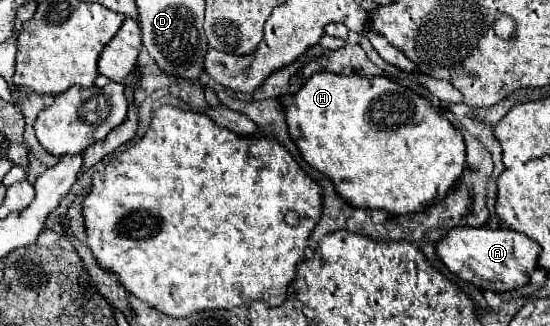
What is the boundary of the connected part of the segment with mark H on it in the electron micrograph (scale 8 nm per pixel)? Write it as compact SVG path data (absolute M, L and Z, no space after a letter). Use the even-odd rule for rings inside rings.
M318 72L314 74L294 96L294 102L286 108L286 122L288 122L288 130L290 130L290 136L296 140L300 152L302 152L302 158L316 170L324 172L326 176L330 176L330 180L334 182L336 190L340 192L340 196L350 204L350 206L356 206L356 208L380 208L380 210L386 210L388 214L396 216L396 214L408 214L408 212L420 212L428 206L434 206L438 204L456 184L456 180L462 176L462 170L466 168L466 144L462 142L462 132L458 128L454 128L446 118L444 114L432 106L422 94L410 90L408 86L404 84L398 84L390 78L384 78L384 76L374 76L374 78L366 78L366 76L358 76L358 74L352 74L352 76L340 76L340 74L332 74L332 72Z

